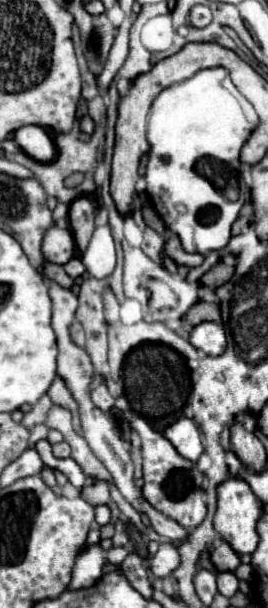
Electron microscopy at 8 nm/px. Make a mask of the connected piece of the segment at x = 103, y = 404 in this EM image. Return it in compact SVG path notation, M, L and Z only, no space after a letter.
M100 381L96 385L96 389L92 391L92 401L96 407L100 407L102 411L110 411L114 407L114 397L110 395L108 387L106 387L106 381Z

